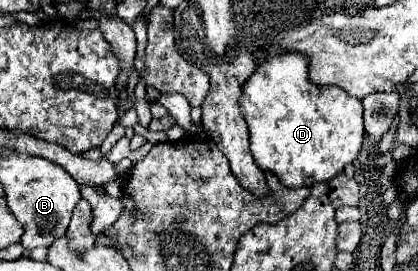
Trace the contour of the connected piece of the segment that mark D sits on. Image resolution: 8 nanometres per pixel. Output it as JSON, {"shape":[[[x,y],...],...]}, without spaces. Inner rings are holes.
{"shape":[[[283,52],[267,58],[243,84],[239,98],[257,166],[277,174],[287,188],[311,186],[337,176],[361,152],[365,134],[361,100],[341,88],[313,84],[307,70],[305,54]]]}

